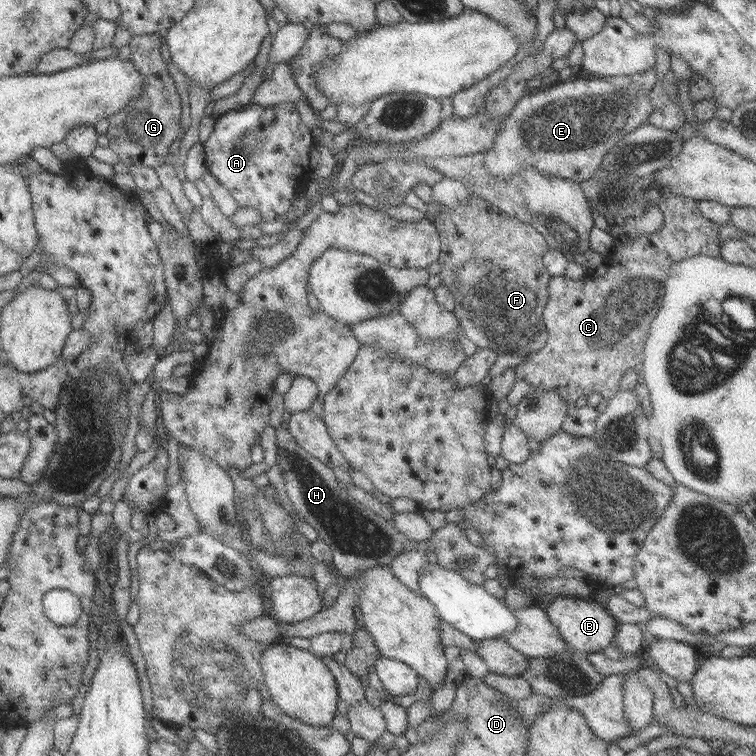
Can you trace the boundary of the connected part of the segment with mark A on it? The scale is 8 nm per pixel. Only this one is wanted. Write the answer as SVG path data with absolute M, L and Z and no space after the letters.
M251 103L244 110L234 110L216 118L214 130L203 147L209 173L230 191L239 206L256 208L264 221L272 221L280 215L289 215L292 200L310 183L309 152L314 143L312 131L302 123L296 104L261 106Z

